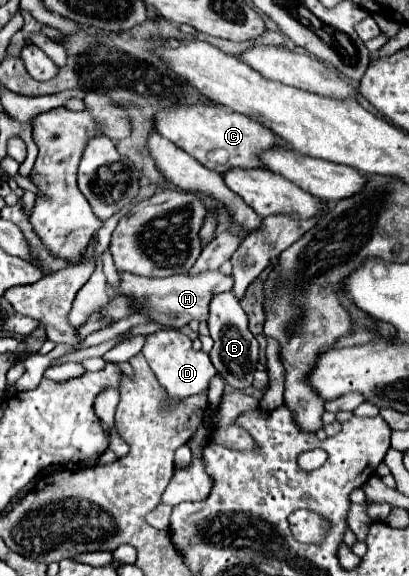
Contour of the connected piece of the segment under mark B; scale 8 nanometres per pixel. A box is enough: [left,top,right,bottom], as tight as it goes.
[208,292,258,390]

